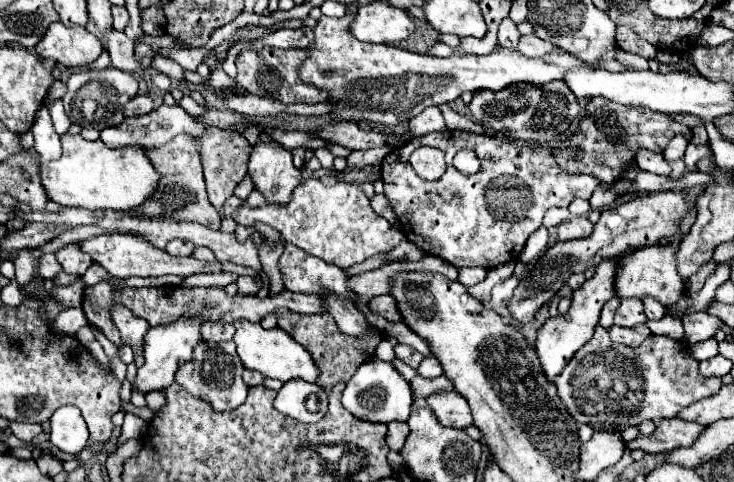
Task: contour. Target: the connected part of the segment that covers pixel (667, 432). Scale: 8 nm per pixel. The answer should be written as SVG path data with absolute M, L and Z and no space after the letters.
M670 418L670 420L662 420L656 430L650 436L642 436L638 434L636 440L626 442L628 450L644 450L644 452L652 452L652 454L668 454L674 448L682 448L682 446L690 446L696 436L704 430L706 426L696 424L696 422L684 422L680 418Z

